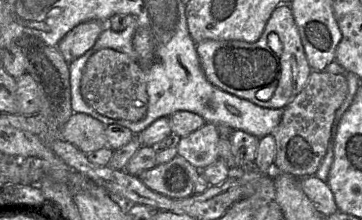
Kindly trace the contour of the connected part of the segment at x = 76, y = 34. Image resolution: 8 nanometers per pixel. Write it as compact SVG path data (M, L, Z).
M88 21L77 25L58 44L58 49L68 62L84 55L96 43L104 30L104 23Z

